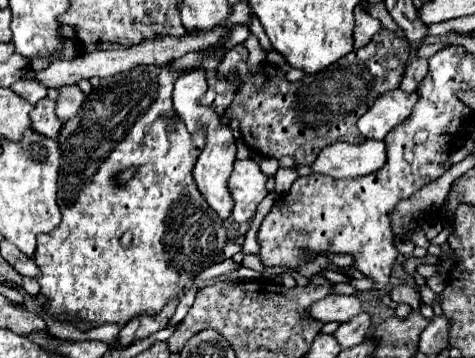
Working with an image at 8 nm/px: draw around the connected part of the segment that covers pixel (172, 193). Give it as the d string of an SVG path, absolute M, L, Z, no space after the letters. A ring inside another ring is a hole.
M148 66L148 68L128 70L114 78L98 80L94 92L90 96L86 96L80 112L62 126L60 138L58 138L58 144L62 148L62 166L60 166L60 176L58 176L58 206L62 212L62 222L52 232L38 236L38 246L34 252L34 262L40 268L38 282L40 282L40 296L46 300L46 304L44 304L46 314L50 314L50 316L68 314L72 318L88 322L90 326L102 326L102 324L124 326L124 324L128 324L128 320L134 320L136 316L140 316L140 312L154 316L156 312L160 312L160 308L164 308L164 304L168 304L168 300L178 298L182 294L184 286L190 280L194 280L208 264L218 264L224 260L224 246L228 242L224 222L220 220L220 216L216 216L216 212L212 212L212 208L208 208L208 202L204 200L204 196L200 196L196 182L192 180L192 168L204 148L204 134L202 132L190 134L182 122L172 122L172 116L174 116L172 86L174 86L176 78L178 78L178 72ZM128 166L140 166L140 168L136 170L132 180L118 186L112 178L118 170L124 170ZM128 230L132 232L132 244L128 248L124 248L120 244L120 238Z

